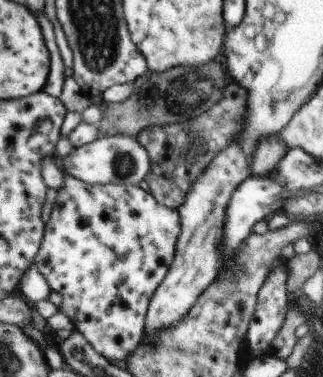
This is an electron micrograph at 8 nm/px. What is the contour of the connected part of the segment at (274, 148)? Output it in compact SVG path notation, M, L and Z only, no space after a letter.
M280 133L262 137L258 141L258 147L250 163L250 176L268 177L276 173L276 168L286 153L288 153L288 147L284 145L284 139L280 139Z

